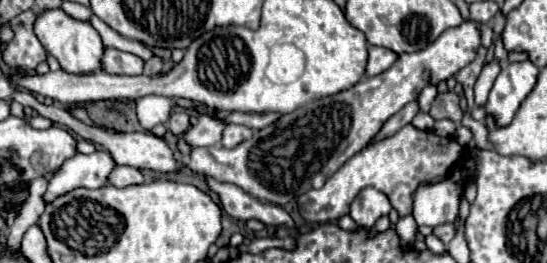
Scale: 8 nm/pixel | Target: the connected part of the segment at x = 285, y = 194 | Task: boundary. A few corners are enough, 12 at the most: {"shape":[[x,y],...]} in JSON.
{"shape":[[465,20],[187,168],[285,206],[475,58]]}

